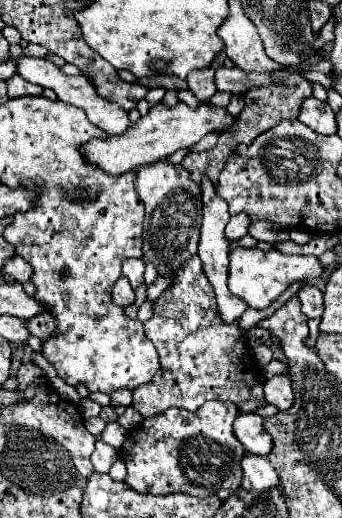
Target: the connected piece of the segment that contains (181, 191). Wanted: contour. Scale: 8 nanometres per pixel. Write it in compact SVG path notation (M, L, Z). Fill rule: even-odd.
M167 160L145 164L137 168L139 198L145 204L143 226L143 260L151 262L165 278L173 278L175 272L197 254L199 228L201 228L201 190L191 182L189 174L181 166L173 166Z

